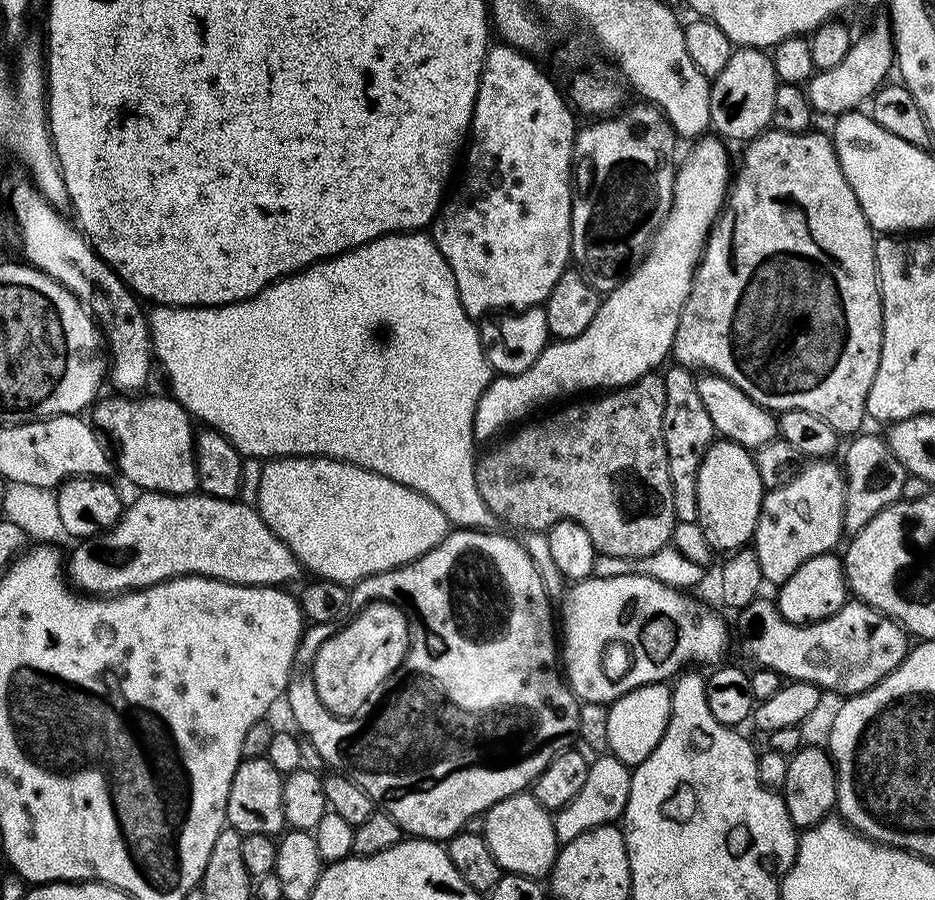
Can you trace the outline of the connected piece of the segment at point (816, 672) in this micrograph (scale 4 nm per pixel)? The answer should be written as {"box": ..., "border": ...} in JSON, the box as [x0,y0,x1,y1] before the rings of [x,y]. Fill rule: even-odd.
{"box":[736,598,910,698],"border":[[[758,598],[745,608],[739,609],[737,616],[740,617],[736,624],[740,627],[740,648],[753,660],[753,665],[774,670],[781,678],[789,681],[815,684],[824,690],[829,688],[832,692],[841,692],[841,697],[847,698],[855,696],[857,692],[865,692],[867,688],[886,678],[886,674],[894,671],[910,651],[909,633],[895,620],[883,616],[877,608],[872,608],[869,604],[849,602],[824,620],[791,624],[771,599],[764,599]]]}

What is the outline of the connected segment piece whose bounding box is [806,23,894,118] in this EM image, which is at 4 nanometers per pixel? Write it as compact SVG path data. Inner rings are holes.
M887 23L880 24L873 32L865 36L857 35L852 41L850 50L838 66L830 66L825 72L817 71L807 81L806 91L813 113L829 118L841 116L844 112L855 112L871 101L872 95L880 89L880 85L889 79L888 71L894 68L894 39L891 27Z

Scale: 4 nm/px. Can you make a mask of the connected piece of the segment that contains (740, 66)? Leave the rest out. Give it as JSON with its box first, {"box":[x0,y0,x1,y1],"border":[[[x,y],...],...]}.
{"box":[711,48,779,142],"border":[[[759,48],[733,49],[725,69],[711,81],[711,127],[721,137],[739,142],[760,135],[772,123],[774,96],[779,83],[769,53]]]}

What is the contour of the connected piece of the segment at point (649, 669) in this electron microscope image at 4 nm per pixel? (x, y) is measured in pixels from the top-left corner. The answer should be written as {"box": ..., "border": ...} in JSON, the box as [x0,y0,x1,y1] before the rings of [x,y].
{"box":[562,575,728,706],"border":[[[593,575],[589,579],[575,581],[562,597],[562,603],[564,603],[564,624],[562,620],[562,672],[568,681],[568,687],[572,689],[572,693],[576,695],[577,700],[581,702],[589,700],[592,704],[604,704],[603,706],[608,706],[611,705],[612,701],[626,695],[630,690],[641,688],[647,684],[658,684],[667,681],[689,666],[700,666],[696,664],[719,665],[723,661],[720,659],[723,658],[724,651],[728,648],[728,628],[724,625],[724,620],[718,613],[711,612],[706,605],[699,604],[694,597],[688,595],[692,594],[678,588],[671,588],[660,581],[655,581],[652,577],[646,576],[611,576],[610,578],[602,578],[601,576]]]}

